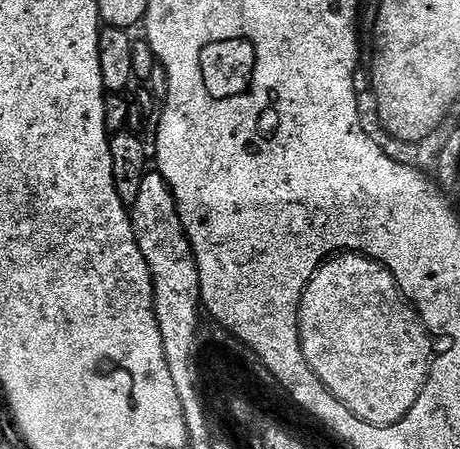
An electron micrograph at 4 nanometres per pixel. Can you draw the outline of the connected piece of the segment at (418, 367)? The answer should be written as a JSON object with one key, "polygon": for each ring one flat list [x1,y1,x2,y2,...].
{"polygon":[[344,252,330,257,325,264,317,268,317,274,309,281,309,286,301,297,299,324,301,326,301,346,303,347,303,355,307,359,307,363,315,371,315,375,319,375,322,383,333,392,335,399,343,402,359,419,363,419,369,425,378,427,394,425,395,422,403,420,409,414,411,407,415,407,415,399,419,399,419,395,425,386,425,380,429,377,429,366,435,360,435,352,433,353,434,338,421,321,417,310,402,295,396,279,391,275,391,271,387,271,385,265,381,265,378,261,372,261,371,258,359,253]]}

